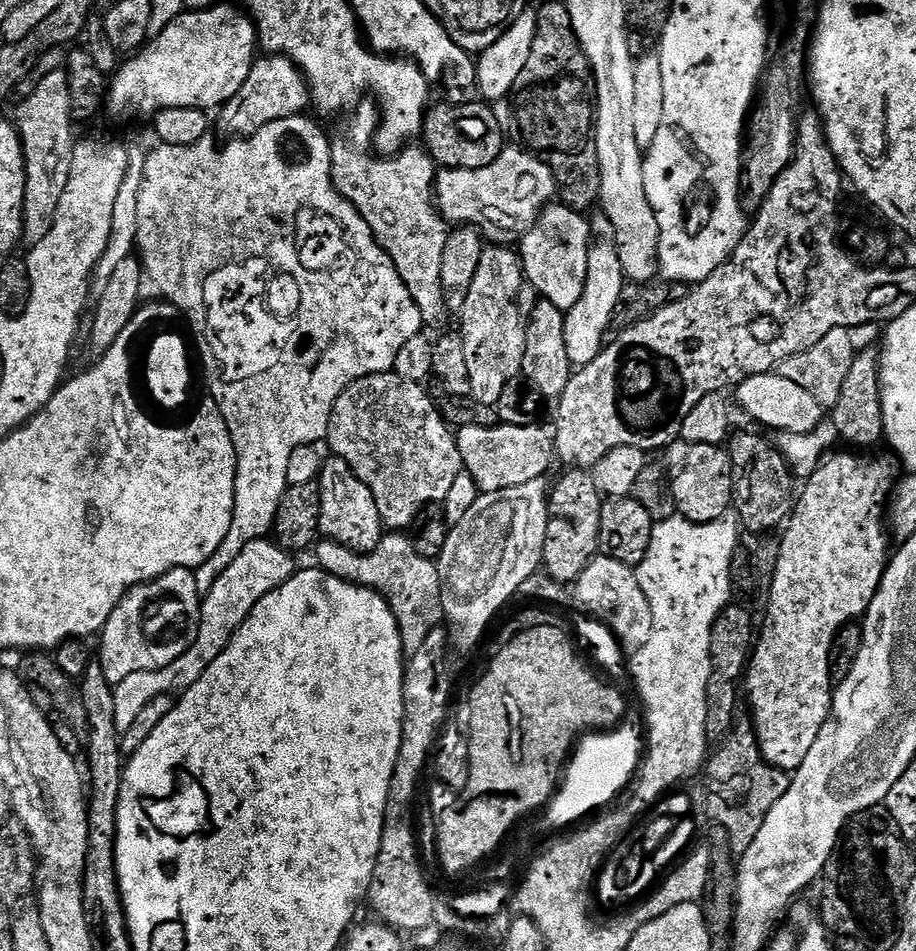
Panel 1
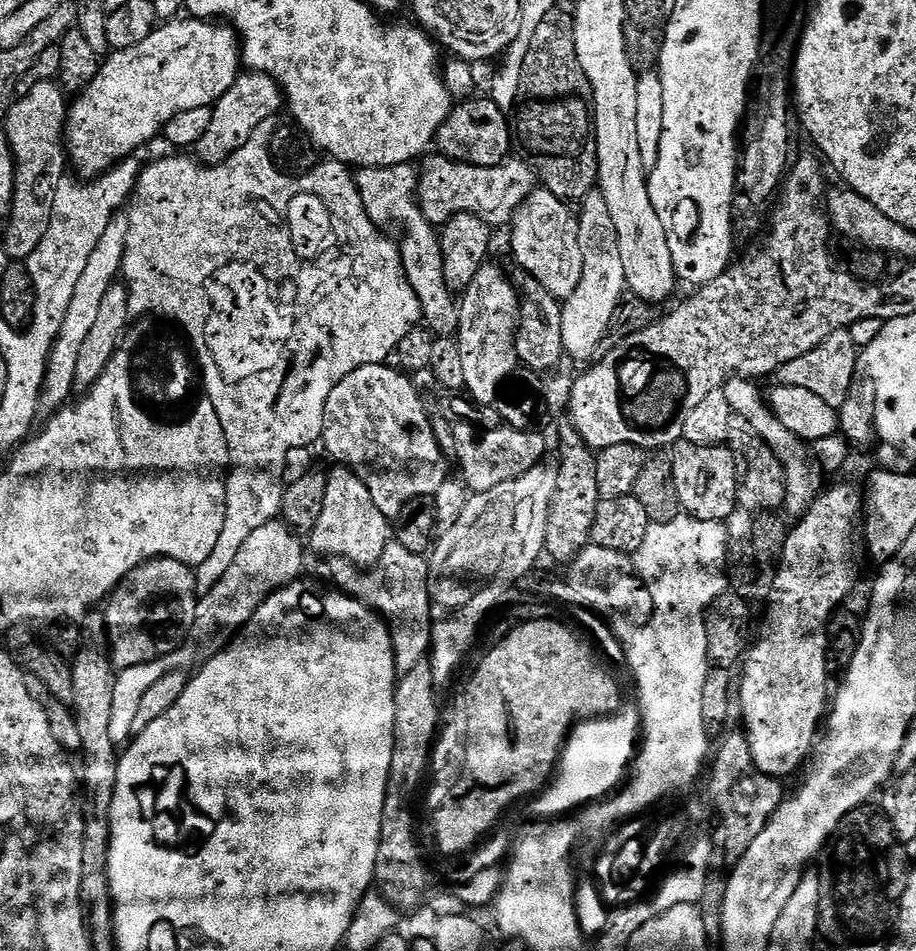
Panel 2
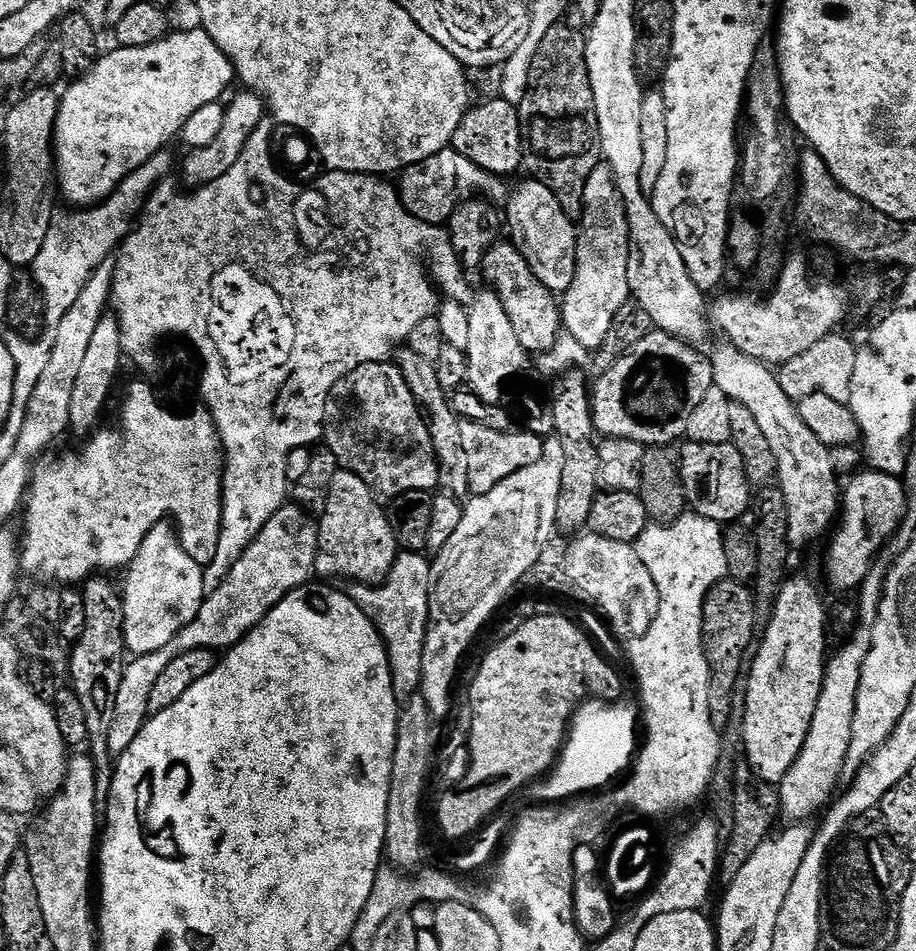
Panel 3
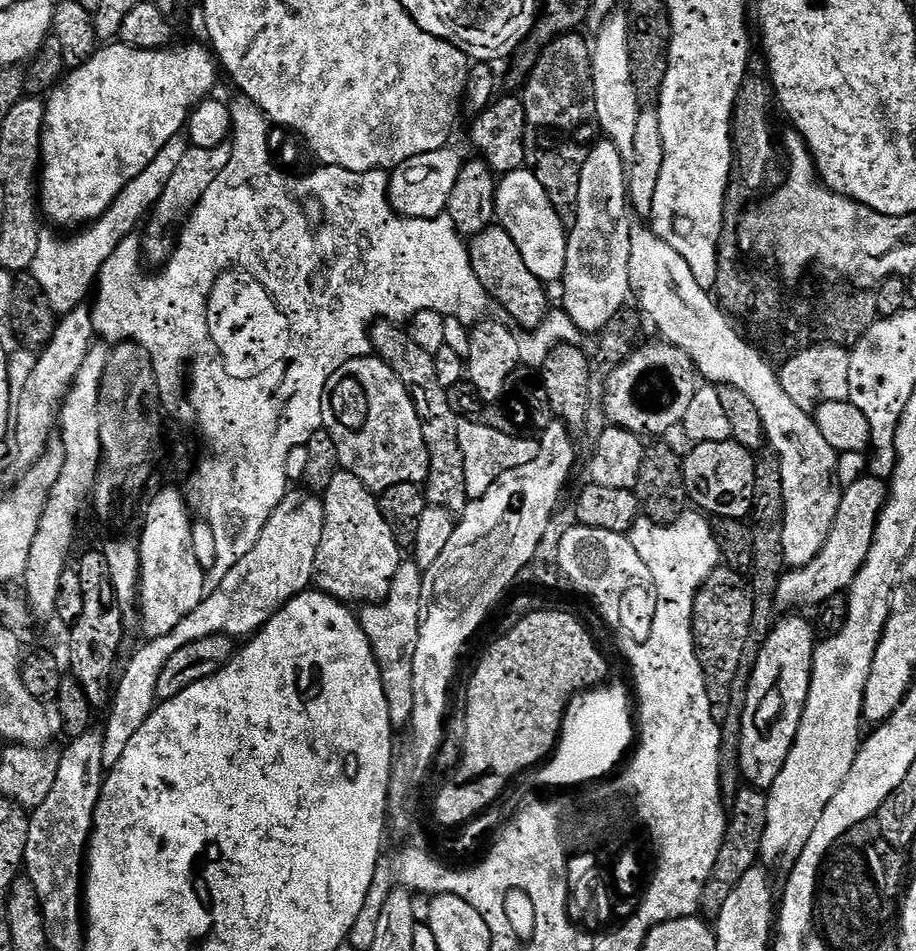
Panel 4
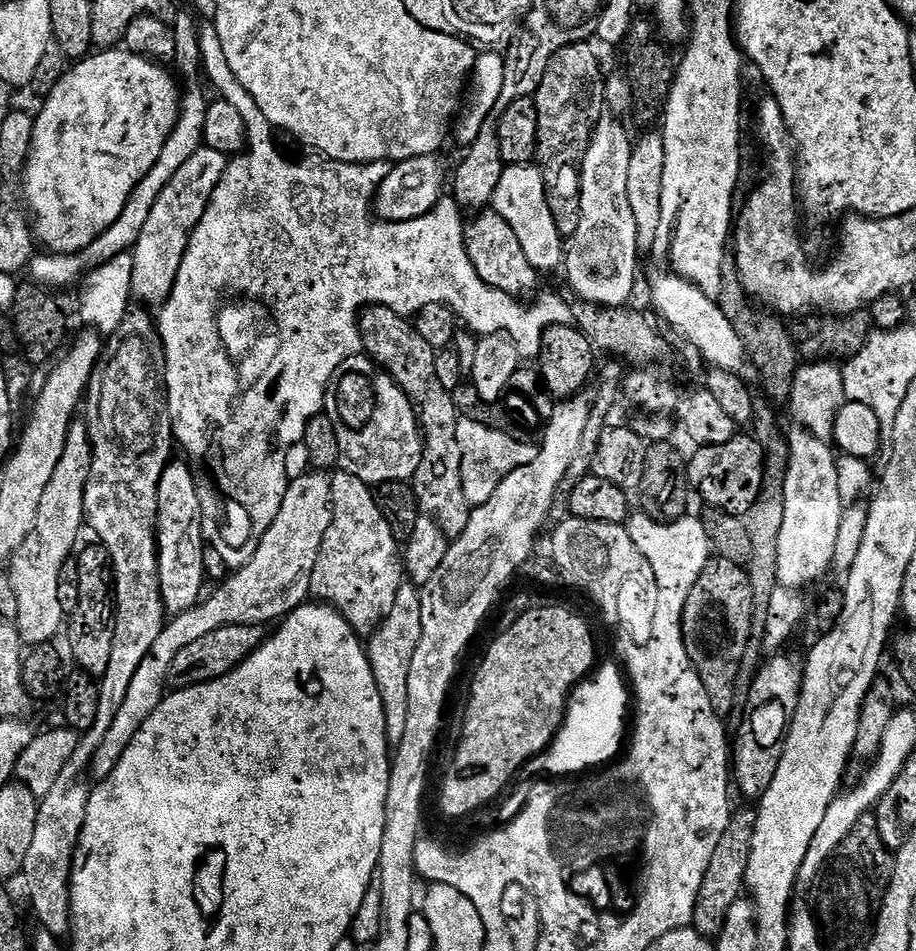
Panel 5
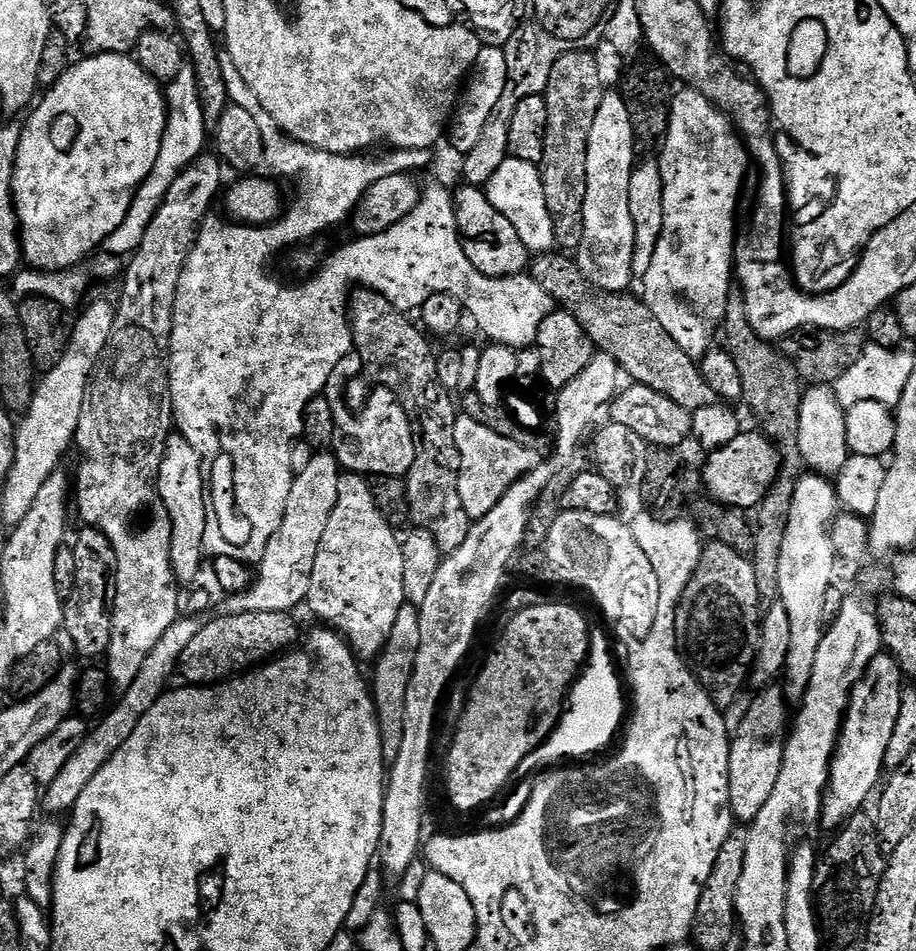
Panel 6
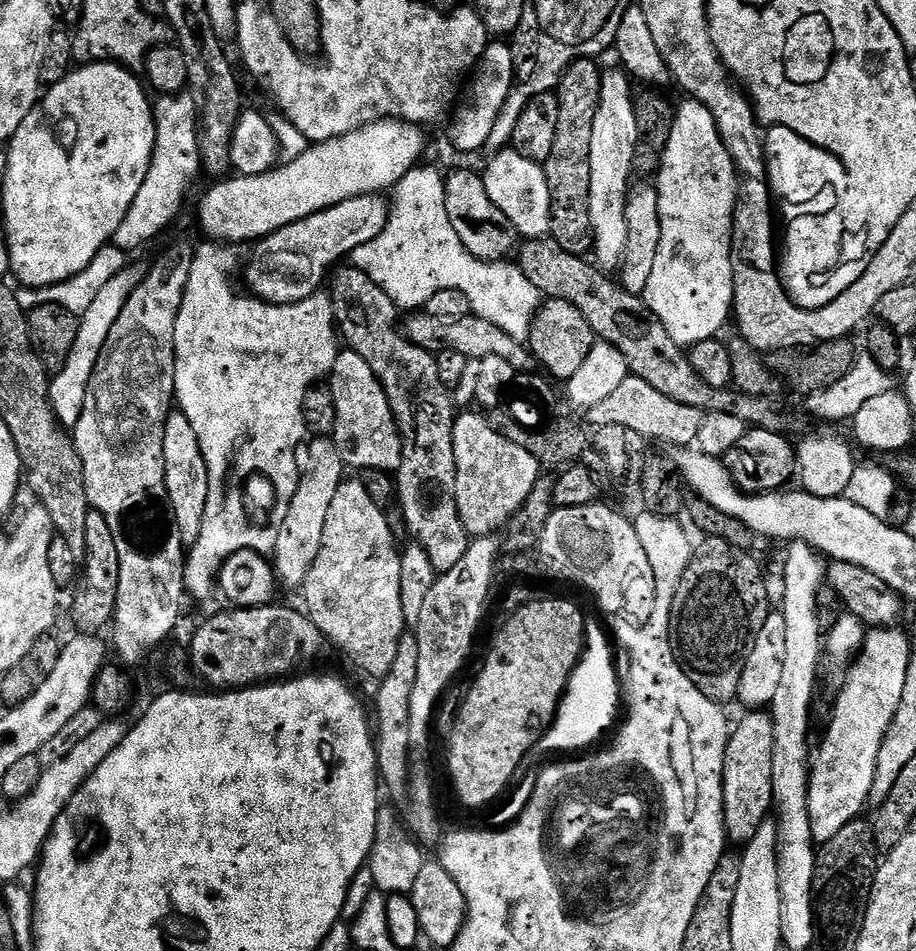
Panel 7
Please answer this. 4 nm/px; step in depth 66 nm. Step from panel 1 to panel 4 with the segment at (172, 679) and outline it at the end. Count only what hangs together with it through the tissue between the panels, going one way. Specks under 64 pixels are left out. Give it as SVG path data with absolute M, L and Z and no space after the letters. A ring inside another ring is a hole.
M289 490L278 502L278 510L270 514L266 526L262 526L262 534L258 534L258 542L250 554L239 557L236 565L220 580L216 589L209 591L204 601L170 634L162 638L148 640L133 654L128 666L123 667L114 686L114 695L110 709L107 711L108 725L103 725L104 734L104 767L112 769L122 758L130 738L142 730L142 722L150 718L158 701L156 687L158 674L162 674L162 666L189 642L198 642L198 638L211 636L231 636L233 638L251 637L260 631L286 602L290 602L298 594L309 591L316 574L318 546L322 546L322 526L326 522L323 499L317 493L307 490Z

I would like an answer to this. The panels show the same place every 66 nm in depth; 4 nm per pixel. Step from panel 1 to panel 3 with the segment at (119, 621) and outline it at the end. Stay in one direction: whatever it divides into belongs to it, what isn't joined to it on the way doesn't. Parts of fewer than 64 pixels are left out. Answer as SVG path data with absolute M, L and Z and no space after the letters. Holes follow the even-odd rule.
M161 522L149 530L123 576L124 646L133 657L154 654L154 650L174 642L204 605L204 568L180 545L171 523Z

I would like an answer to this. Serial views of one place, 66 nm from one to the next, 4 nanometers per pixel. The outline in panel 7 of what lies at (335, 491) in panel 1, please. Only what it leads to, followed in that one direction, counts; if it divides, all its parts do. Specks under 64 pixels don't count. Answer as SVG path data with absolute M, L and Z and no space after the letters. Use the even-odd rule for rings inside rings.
M359 478L345 479L334 493L334 502L330 502L326 530L322 530L322 550L318 550L318 558L314 558L314 566L302 589L303 607L314 626L318 626L325 638L331 643L333 640L348 655L349 662L358 671L375 678L390 674L390 666L394 666L398 654L398 642L406 634L402 614L401 549L396 548L396 536L384 515L385 509L377 506L374 498L366 494L366 486L362 486Z

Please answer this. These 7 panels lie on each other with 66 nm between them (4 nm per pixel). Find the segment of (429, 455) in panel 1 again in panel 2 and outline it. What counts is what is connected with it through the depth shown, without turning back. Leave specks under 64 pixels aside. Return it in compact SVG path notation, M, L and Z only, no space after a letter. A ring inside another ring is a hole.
M387 363L367 364L334 386L326 398L322 445L337 465L362 478L384 516L396 518L413 502L435 497L450 472L449 457L440 448L419 390L399 367L388 367Z

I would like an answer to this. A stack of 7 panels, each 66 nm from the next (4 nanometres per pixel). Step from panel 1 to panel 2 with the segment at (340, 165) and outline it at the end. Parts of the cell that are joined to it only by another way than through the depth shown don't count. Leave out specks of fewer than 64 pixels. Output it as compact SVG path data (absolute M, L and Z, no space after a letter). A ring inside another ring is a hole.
M399 164L396 167L362 168L355 173L356 188L359 190L363 205L366 206L367 216L376 223L377 227L385 227L384 224L400 224L404 232L404 240L401 239L401 256L403 268L407 274L407 280L411 288L418 295L421 309L421 317L425 327L437 339L442 337L454 338L460 328L461 316L459 303L455 295L446 286L445 266L442 263L442 250L439 231L422 214L419 201L416 199L416 188L419 184L419 173L412 164Z

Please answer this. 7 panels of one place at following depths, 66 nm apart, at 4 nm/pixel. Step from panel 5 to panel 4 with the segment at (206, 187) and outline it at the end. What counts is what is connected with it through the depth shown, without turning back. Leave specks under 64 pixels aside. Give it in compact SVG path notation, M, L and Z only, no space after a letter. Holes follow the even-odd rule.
M231 143L219 144L217 148L189 146L186 154L182 154L182 163L174 169L174 174L170 174L170 182L166 182L166 190L162 190L155 208L150 213L150 219L147 221L148 233L142 236L142 252L145 257L148 255L150 263L156 264L155 266L167 264L174 247L174 229L183 225L184 221L192 215L202 194L206 194L206 190L210 190L210 185L214 183L214 178L218 178L218 174L226 170L231 157Z

